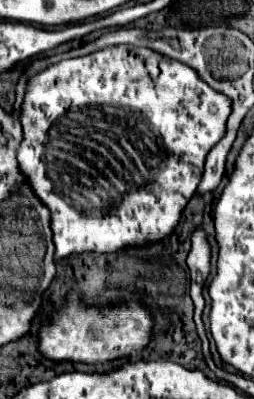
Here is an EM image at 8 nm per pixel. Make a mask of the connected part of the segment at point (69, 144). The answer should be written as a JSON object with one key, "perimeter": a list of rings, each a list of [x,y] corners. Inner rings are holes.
{"perimeter":[[[130,45],[104,47],[96,53],[50,65],[44,71],[40,71],[36,77],[30,77],[26,83],[26,95],[24,95],[22,111],[20,111],[24,139],[18,147],[16,159],[20,163],[20,171],[26,179],[26,183],[32,187],[34,195],[52,211],[52,241],[56,247],[54,259],[62,261],[62,259],[68,259],[70,255],[114,253],[124,247],[146,247],[150,243],[158,243],[164,237],[168,237],[176,229],[182,209],[186,207],[186,203],[190,201],[190,197],[194,195],[194,191],[200,183],[200,175],[204,171],[204,161],[206,161],[208,151],[224,137],[226,119],[230,113],[232,113],[232,99],[228,99],[226,95],[222,95],[222,93],[214,91],[210,85],[206,85],[206,81],[202,81],[200,75],[192,67],[188,67],[176,59],[164,57],[146,47],[130,47]],[[150,57],[154,57],[154,61],[158,63],[156,65],[158,71],[154,73],[154,77],[150,75],[150,71],[146,67],[146,59],[150,59]],[[158,137],[164,143],[162,149],[158,149]]]}

